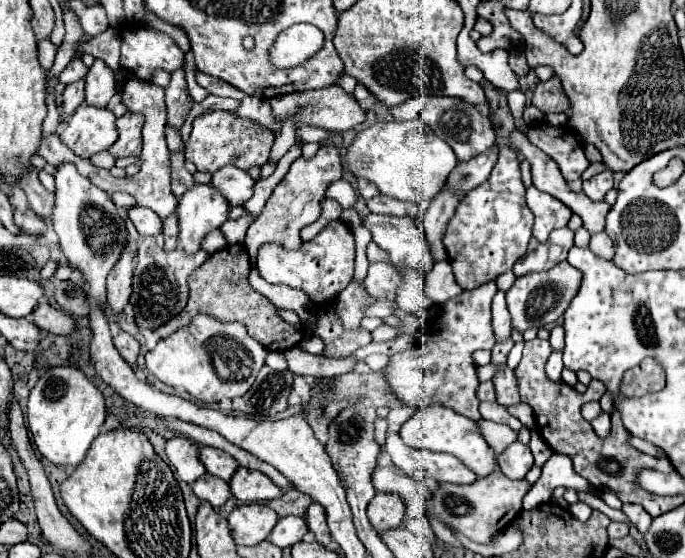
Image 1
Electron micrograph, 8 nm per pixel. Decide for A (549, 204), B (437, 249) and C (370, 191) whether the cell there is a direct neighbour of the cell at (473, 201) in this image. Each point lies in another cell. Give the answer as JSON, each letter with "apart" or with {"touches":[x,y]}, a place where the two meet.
{"A":{"touches":[529,210]},"B":{"touches":[445,231]},"C":"apart"}

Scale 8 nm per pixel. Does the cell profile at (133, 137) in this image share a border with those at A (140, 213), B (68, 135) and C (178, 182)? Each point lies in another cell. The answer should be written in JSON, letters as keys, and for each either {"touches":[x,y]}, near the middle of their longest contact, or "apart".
{"A":"apart","B":{"touches":[117,132]},"C":"apart"}

